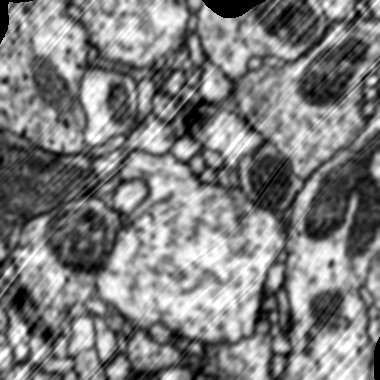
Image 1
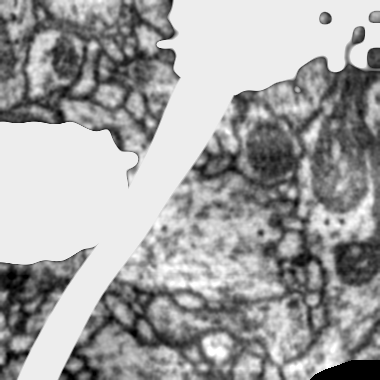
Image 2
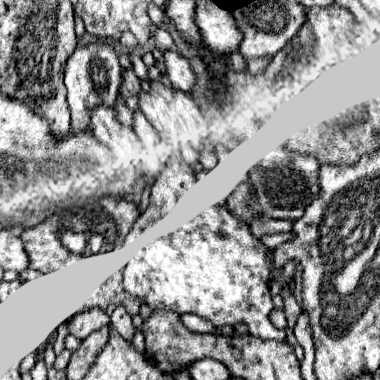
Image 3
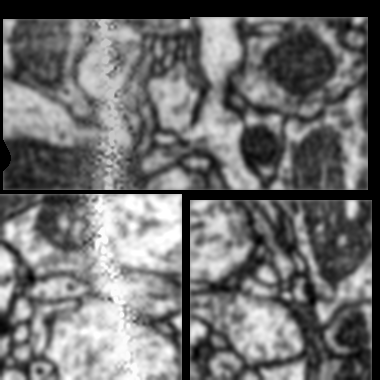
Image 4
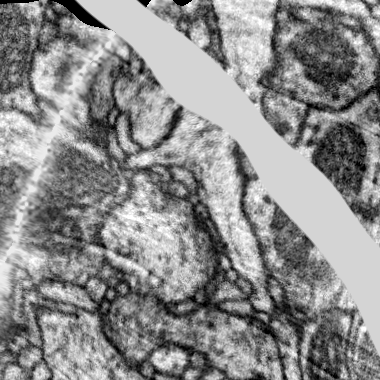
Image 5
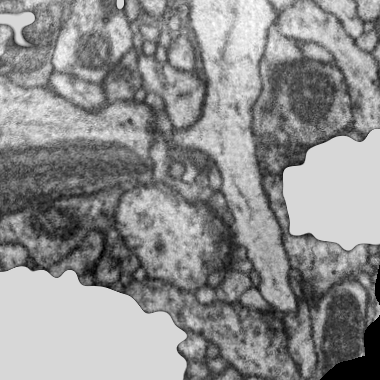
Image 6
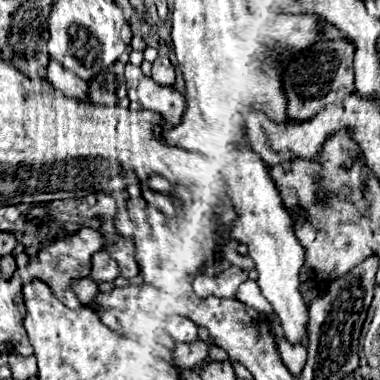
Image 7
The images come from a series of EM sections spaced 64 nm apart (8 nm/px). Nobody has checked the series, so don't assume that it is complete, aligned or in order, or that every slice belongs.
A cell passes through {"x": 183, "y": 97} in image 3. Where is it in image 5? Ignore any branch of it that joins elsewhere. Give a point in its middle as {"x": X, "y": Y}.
{"x": 153, "y": 110}

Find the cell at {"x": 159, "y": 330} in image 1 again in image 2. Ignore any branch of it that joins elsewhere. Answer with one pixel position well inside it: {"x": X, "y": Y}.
{"x": 190, "y": 302}

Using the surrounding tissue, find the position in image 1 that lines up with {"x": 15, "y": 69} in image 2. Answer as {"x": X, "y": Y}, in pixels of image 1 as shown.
{"x": 71, "y": 102}

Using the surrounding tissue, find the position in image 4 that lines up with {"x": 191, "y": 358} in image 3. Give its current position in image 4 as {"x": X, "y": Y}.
{"x": 171, "y": 311}

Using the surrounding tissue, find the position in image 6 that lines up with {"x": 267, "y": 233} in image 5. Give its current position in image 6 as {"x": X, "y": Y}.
{"x": 284, "y": 222}

